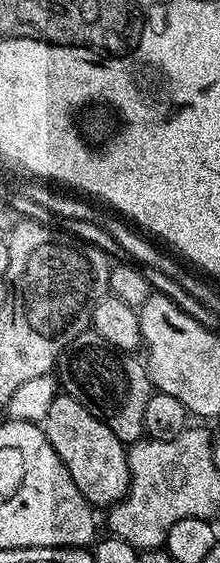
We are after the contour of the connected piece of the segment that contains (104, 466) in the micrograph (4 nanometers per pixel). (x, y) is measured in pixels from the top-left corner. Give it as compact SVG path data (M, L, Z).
M58 396L47 412L43 429L51 448L63 460L67 472L71 472L71 480L83 492L83 496L94 507L112 507L121 501L129 491L129 455L126 443L120 442L79 400L68 396Z

